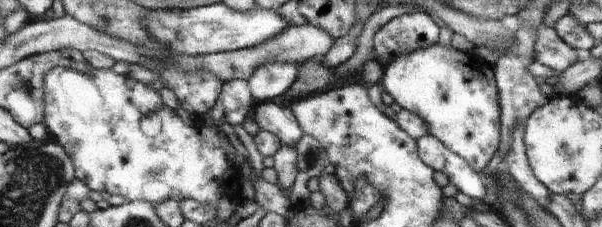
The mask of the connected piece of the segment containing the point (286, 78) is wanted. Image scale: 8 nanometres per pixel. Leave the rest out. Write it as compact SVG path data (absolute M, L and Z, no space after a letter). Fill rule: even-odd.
M265 63L254 69L248 85L255 102L279 99L296 82L299 68L292 63Z

